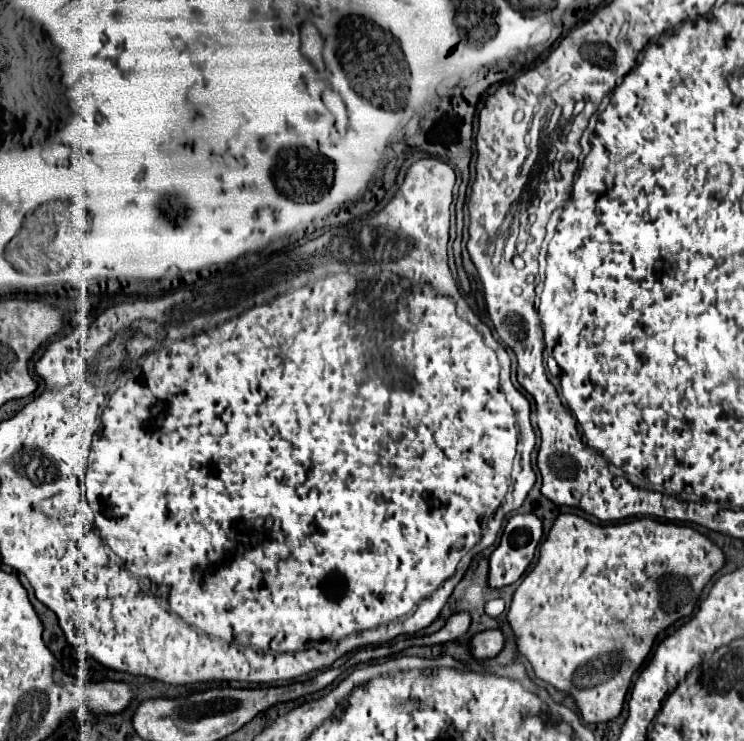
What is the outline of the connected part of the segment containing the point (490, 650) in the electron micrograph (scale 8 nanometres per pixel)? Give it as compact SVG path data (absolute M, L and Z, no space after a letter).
M485 630L473 636L471 652L479 660L495 658L505 646L505 634L501 630Z

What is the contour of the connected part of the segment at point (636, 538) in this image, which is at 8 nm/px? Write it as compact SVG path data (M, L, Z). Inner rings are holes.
M563 514L553 522L553 528L551 528L549 536L541 544L539 562L535 564L535 568L519 584L521 590L515 590L515 594L513 594L513 602L511 602L507 620L513 628L513 632L517 634L519 654L523 654L533 664L533 670L535 670L537 678L553 684L557 690L569 692L575 698L575 702L581 710L581 716L587 724L609 722L611 718L619 716L619 712L623 708L623 702L625 702L625 696L627 696L627 690L631 686L631 678L641 668L643 660L647 658L657 634L661 630L665 630L667 626L671 626L673 622L677 622L679 618L689 616L695 610L695 602L699 600L699 594L701 594L703 586L707 584L707 580L717 570L721 570L723 562L725 562L723 552L715 544L711 544L709 538L705 538L703 534L699 534L697 530L693 530L689 526L659 522L659 520L651 520L651 518L639 518L639 520L625 522L625 524L591 524L589 520L585 520L581 516Z

